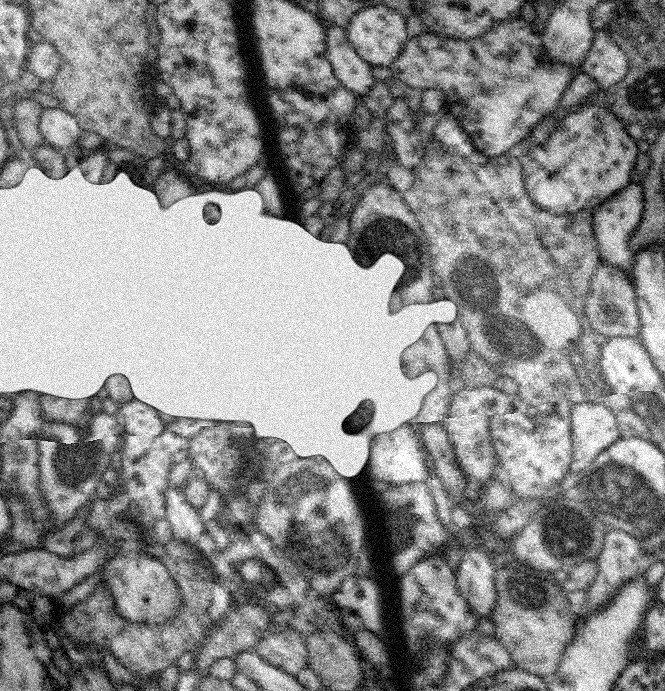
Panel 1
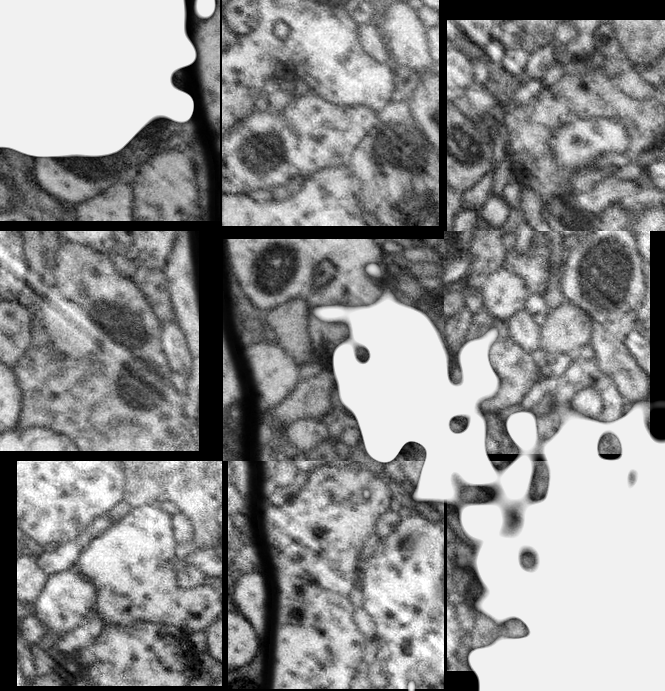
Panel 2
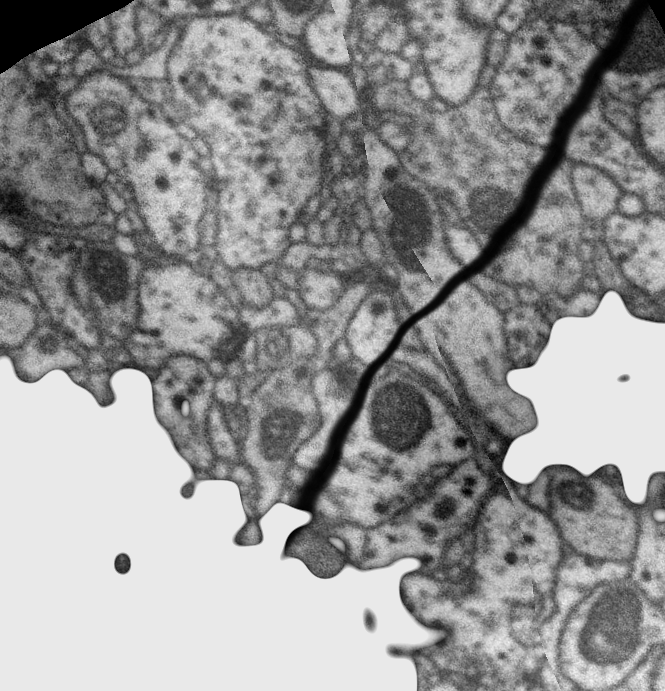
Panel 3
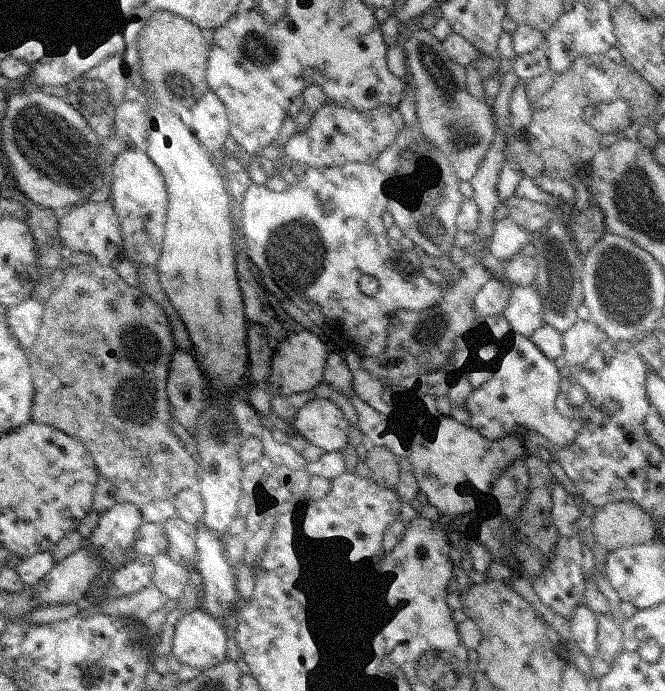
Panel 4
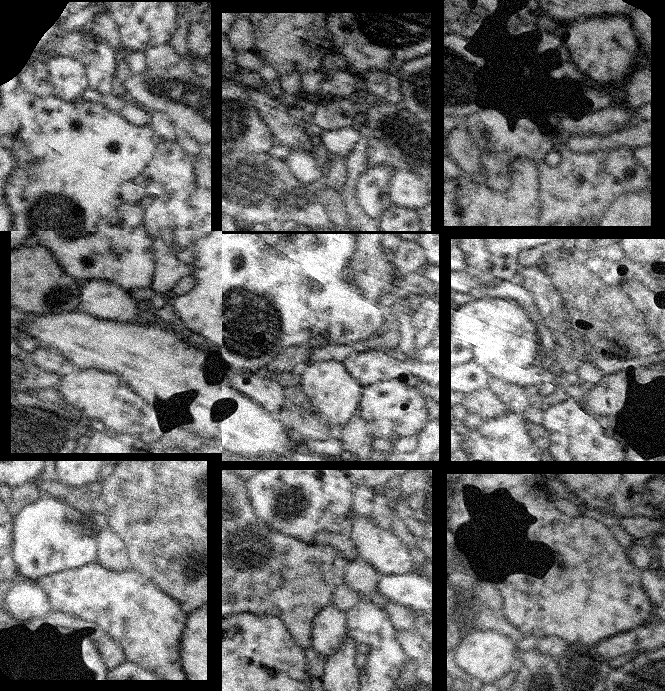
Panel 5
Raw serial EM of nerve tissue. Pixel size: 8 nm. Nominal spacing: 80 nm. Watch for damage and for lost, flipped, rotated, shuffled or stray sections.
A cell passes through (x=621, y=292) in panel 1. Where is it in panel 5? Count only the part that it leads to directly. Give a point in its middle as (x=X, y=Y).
(x=113, y=552)

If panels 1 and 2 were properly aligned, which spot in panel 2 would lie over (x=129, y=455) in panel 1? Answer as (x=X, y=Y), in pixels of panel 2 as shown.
(x=560, y=259)

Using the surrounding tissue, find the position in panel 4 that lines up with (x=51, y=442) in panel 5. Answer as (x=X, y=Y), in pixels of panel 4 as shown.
(x=62, y=175)

